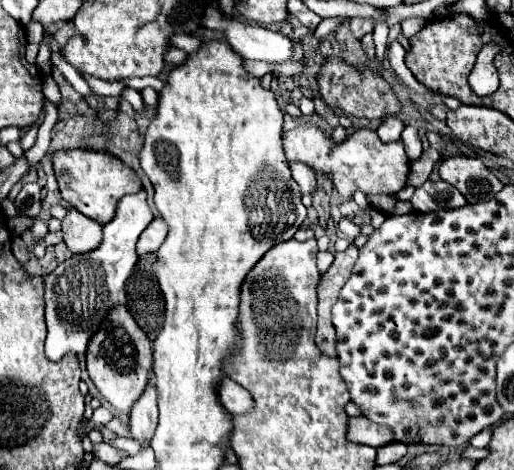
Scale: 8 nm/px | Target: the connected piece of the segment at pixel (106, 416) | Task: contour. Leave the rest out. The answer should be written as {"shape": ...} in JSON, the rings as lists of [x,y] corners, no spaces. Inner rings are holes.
{"shape":[[[100,406],[99,408],[95,409],[91,419],[89,420],[86,429],[84,431],[89,433],[93,428],[95,428],[98,424],[106,424],[114,417],[113,413]]]}

